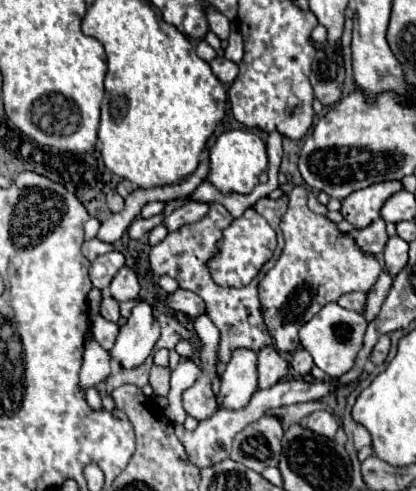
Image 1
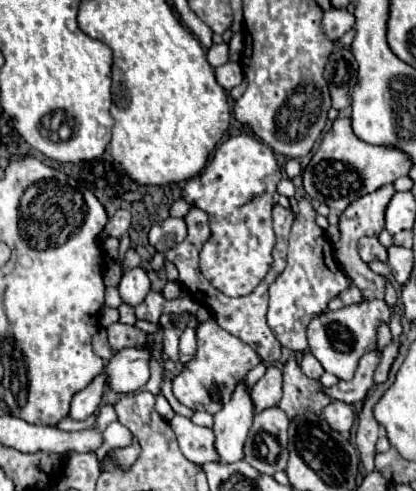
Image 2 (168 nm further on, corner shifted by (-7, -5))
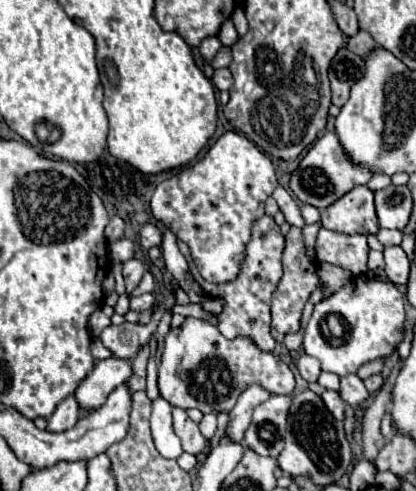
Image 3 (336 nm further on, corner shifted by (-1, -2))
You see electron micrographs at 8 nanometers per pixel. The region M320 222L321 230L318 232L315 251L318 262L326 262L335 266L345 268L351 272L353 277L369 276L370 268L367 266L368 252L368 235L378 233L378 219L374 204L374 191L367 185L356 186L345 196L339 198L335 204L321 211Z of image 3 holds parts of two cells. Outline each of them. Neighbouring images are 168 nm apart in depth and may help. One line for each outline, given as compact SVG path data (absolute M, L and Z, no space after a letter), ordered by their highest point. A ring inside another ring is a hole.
M367 185L356 186L335 204L321 211L320 222L326 230L346 235L378 233L374 191Z
M322 227L316 241L317 263L326 262L345 268L346 271L353 274L353 277L371 274L367 266L370 251L368 235L346 235Z

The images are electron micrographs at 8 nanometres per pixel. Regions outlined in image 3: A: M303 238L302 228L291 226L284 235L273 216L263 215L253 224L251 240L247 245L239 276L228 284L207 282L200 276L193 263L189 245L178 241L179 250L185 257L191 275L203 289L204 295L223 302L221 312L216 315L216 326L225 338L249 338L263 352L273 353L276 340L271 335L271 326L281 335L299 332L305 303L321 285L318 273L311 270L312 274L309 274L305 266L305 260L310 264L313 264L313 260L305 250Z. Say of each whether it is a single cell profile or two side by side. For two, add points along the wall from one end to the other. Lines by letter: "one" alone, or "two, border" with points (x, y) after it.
A: two, border (284, 235), (284, 248), (281, 252), (282, 272), (270, 298), (271, 325)

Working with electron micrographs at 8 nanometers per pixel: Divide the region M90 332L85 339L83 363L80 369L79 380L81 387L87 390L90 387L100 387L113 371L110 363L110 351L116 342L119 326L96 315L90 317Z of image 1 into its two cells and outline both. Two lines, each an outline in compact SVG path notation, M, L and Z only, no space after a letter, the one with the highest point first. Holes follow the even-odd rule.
M99 315L90 317L90 319L91 323L89 335L94 337L96 342L98 342L104 350L107 350L107 352L110 353L119 333L118 324L109 322L109 320L106 320Z
M87 336L79 375L80 384L83 389L100 387L110 377L113 371L112 365L109 364L110 357L110 353L104 350L94 337Z

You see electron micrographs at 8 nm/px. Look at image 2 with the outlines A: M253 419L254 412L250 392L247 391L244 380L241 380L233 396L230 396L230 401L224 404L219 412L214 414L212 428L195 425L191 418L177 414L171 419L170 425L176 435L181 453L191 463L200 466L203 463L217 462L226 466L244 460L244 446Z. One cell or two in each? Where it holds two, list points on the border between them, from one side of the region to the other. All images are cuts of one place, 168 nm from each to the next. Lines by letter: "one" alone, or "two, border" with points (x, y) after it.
A: two, border (212, 428), (213, 445), (216, 461)

